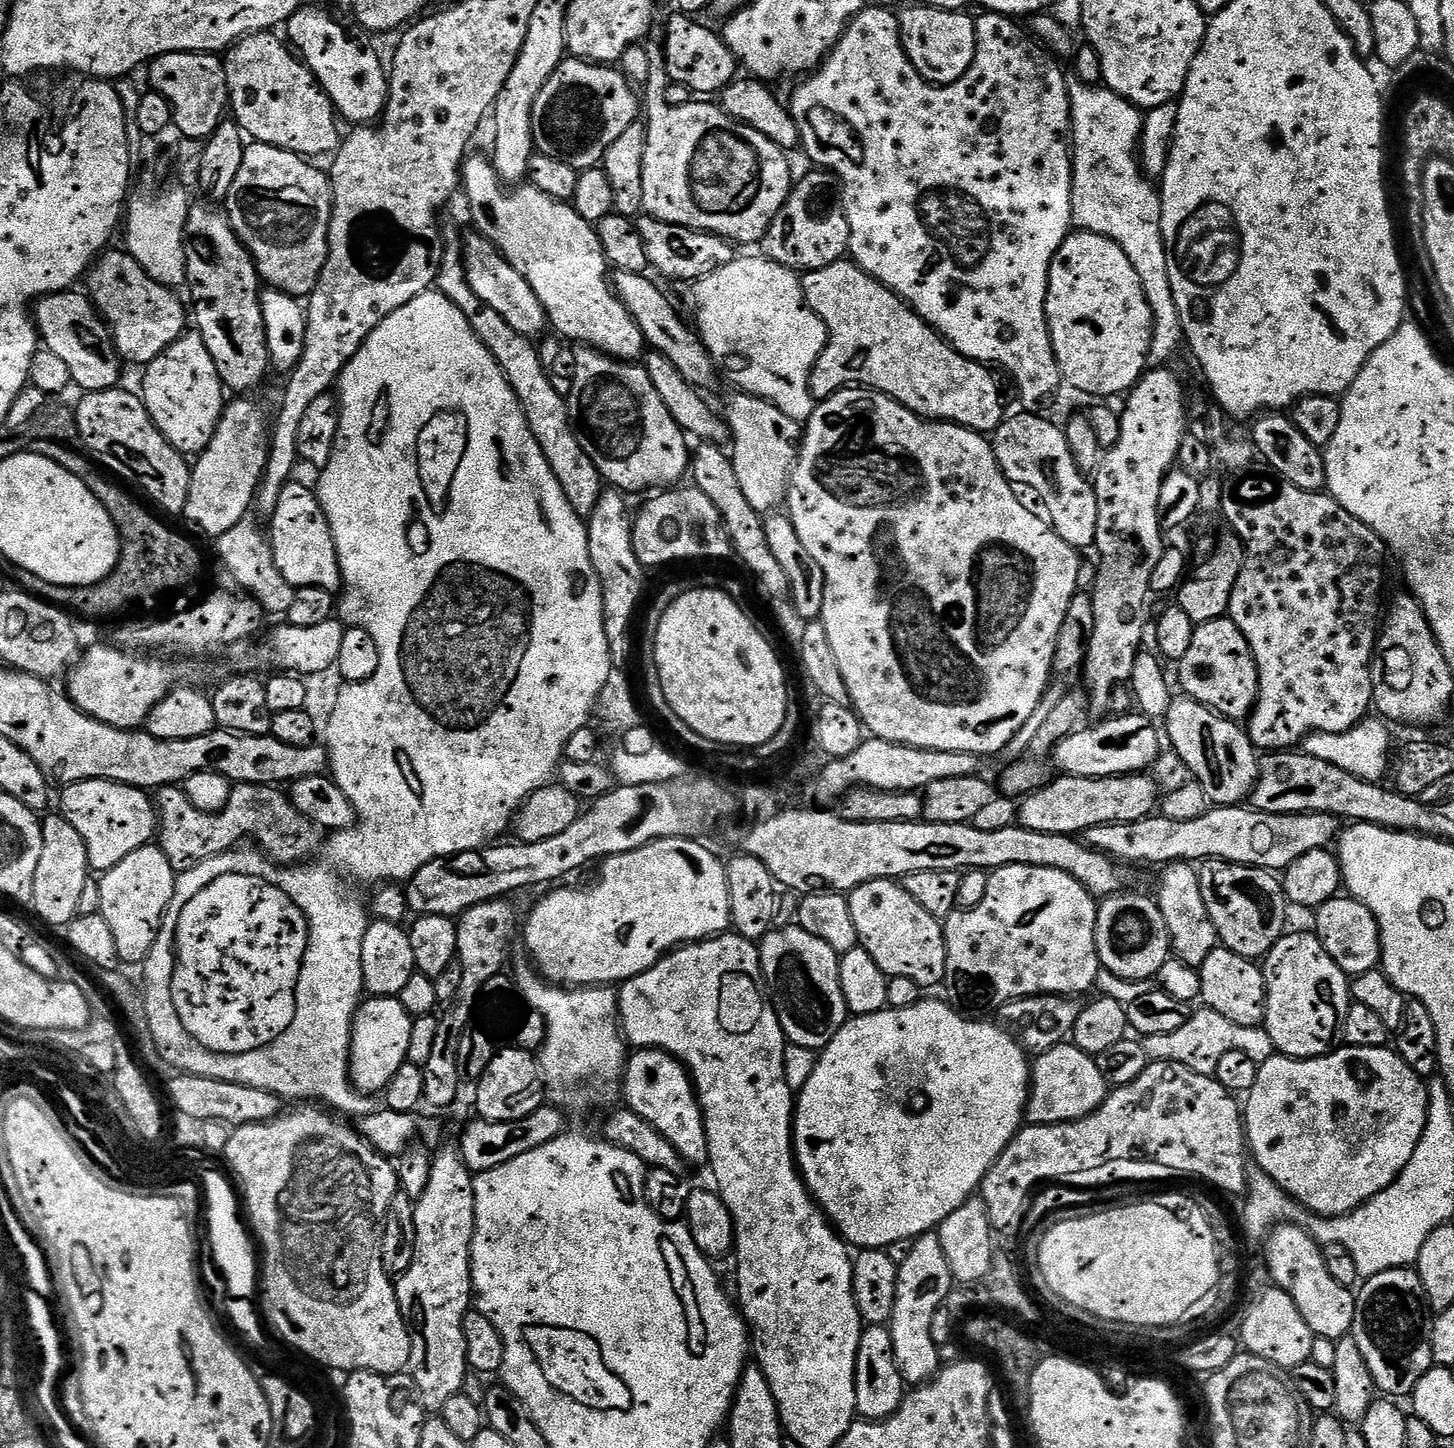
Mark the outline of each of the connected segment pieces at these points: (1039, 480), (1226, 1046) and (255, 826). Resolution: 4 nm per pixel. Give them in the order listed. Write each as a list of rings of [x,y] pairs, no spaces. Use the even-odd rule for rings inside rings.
[[[1040,414],[1019,415],[1009,415],[994,433],[996,461],[999,462],[1004,477],[1015,488],[1018,502],[1022,502],[1022,506],[1026,506],[1030,514],[1045,520],[1072,548],[1091,549],[1096,543],[1096,523],[1098,522],[1096,489],[1090,483],[1089,477],[1081,472],[1080,467],[1074,462],[1074,454],[1070,454],[1070,446],[1064,437],[1063,427],[1059,423],[1056,425],[1043,420],[1045,417]]]
[[[1207,1006],[1197,1007],[1187,1022],[1178,1026],[1178,1030],[1170,1030],[1170,1034],[1143,1037],[1142,1043],[1149,1061],[1182,1062],[1182,1066],[1190,1066],[1190,1070],[1203,1076],[1213,1075],[1219,1060],[1225,1054],[1230,1054],[1230,1050],[1242,1050],[1242,1054],[1250,1054],[1250,1058],[1254,1058],[1254,1062],[1259,1065],[1265,1064],[1276,1052],[1267,1028],[1238,1026],[1238,1022],[1222,1018],[1222,1014]]]
[[[236,784],[230,794],[230,802],[220,812],[203,812],[198,810],[190,802],[190,798],[184,793],[183,787],[169,786],[159,789],[155,793],[154,803],[158,817],[158,847],[164,851],[170,866],[178,874],[190,870],[201,860],[208,860],[212,856],[217,856],[223,852],[231,852],[237,847],[239,840],[244,840],[247,836],[256,839],[255,847],[263,852],[265,856],[274,864],[281,866],[295,866],[311,861],[313,857],[321,851],[322,832],[317,825],[310,822],[310,818],[302,815],[297,808],[292,805],[291,799],[284,796],[279,787],[266,784]]]

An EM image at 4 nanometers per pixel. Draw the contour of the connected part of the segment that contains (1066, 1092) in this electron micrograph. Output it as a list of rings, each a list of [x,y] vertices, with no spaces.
[[[1065,1042],[1056,1048],[1039,1053],[1030,1068],[1030,1087],[1026,1120],[1033,1124],[1065,1124],[1078,1118],[1086,1118],[1107,1098],[1110,1085],[1098,1071],[1095,1059],[1076,1047],[1075,1043]]]

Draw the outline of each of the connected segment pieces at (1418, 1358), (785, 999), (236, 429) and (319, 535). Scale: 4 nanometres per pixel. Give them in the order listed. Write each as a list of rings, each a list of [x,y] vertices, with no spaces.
[[[1412,1266],[1382,1270],[1382,1274],[1367,1277],[1359,1285],[1355,1298],[1356,1309],[1350,1335],[1354,1338],[1354,1342],[1358,1342],[1358,1350],[1362,1350],[1362,1358],[1366,1358],[1366,1366],[1372,1375],[1373,1385],[1379,1391],[1381,1388],[1384,1391],[1381,1393],[1388,1398],[1411,1397],[1414,1386],[1418,1386],[1418,1382],[1434,1366],[1430,1354],[1430,1338],[1428,1337],[1430,1320],[1429,1317],[1424,1317],[1426,1301],[1419,1274]]]
[[[777,927],[759,941],[760,972],[787,1043],[823,1050],[850,1019],[846,998],[842,998],[840,956],[822,938],[791,927]]]
[[[236,398],[232,403],[225,403],[224,412],[220,416],[218,426],[214,430],[214,438],[204,447],[204,451],[195,457],[191,465],[192,477],[190,478],[190,494],[186,498],[186,506],[182,513],[196,528],[201,528],[206,535],[217,538],[226,534],[247,517],[256,497],[257,486],[264,475],[266,462],[271,448],[271,423],[270,414],[252,398]]]
[[[290,482],[278,498],[270,527],[270,543],[274,562],[278,570],[295,589],[318,586],[322,590],[336,594],[341,591],[340,563],[334,546],[332,531],[328,525],[328,515],[322,510],[319,495],[304,484]]]

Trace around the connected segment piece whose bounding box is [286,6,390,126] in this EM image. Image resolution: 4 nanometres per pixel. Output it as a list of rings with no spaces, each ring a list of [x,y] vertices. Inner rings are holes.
[[[305,6],[299,8],[286,22],[288,36],[286,40],[298,53],[301,61],[308,65],[316,80],[320,83],[321,90],[332,100],[332,107],[341,117],[349,120],[352,126],[368,126],[379,121],[384,115],[384,109],[388,106],[388,82],[389,73],[386,64],[380,61],[376,48],[372,45],[373,37],[365,34],[359,27],[347,28],[340,20],[335,20],[324,8],[311,8]]]

